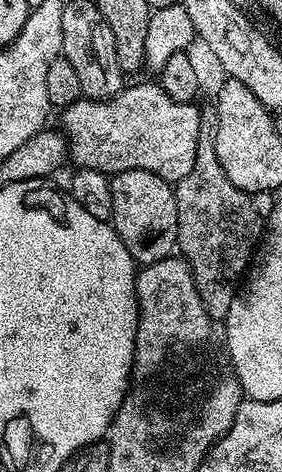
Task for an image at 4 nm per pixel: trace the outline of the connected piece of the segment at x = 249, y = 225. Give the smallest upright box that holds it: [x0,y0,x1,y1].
[174,106,262,321]

